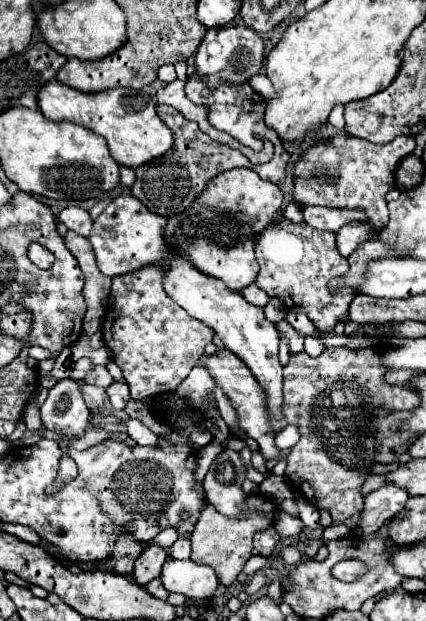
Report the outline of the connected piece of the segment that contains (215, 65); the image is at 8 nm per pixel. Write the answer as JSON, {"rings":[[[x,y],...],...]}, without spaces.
{"rings":[[[229,25],[229,27],[209,29],[195,55],[197,73],[201,77],[207,77],[205,79],[207,85],[219,85],[221,81],[247,83],[249,77],[259,73],[261,63],[263,63],[263,39],[245,25]]]}

